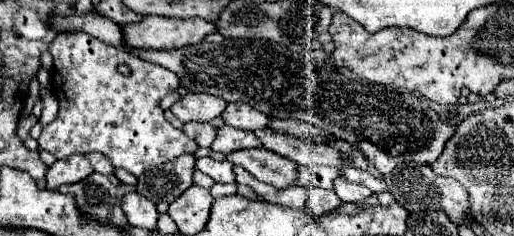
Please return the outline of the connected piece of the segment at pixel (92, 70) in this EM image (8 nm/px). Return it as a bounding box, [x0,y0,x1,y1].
[38,32,198,176]

